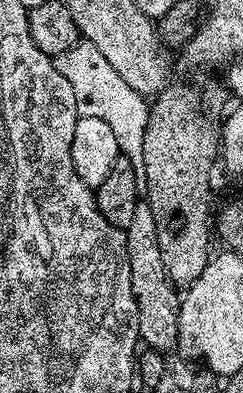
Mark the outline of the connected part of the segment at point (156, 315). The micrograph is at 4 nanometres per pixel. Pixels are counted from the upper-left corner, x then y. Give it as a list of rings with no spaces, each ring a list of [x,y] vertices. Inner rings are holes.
[[[139,200],[136,212],[132,215],[132,223],[128,223],[124,232],[132,279],[132,295],[138,308],[138,335],[141,344],[157,349],[163,355],[169,354],[169,349],[173,350],[178,344],[180,293],[164,267],[164,259],[160,255],[160,239],[156,239],[156,218],[152,215],[149,201]]]

